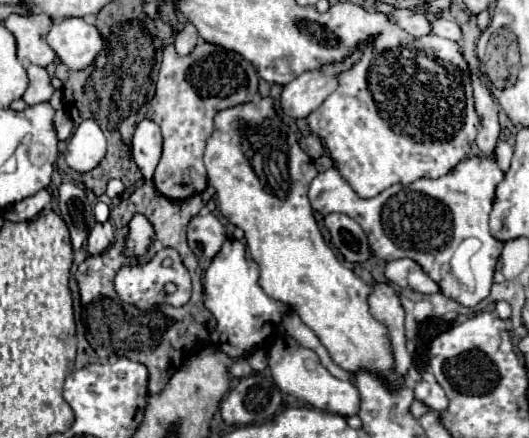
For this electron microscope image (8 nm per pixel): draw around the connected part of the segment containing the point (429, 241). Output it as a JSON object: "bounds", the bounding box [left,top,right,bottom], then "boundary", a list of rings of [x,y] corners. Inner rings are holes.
{"bounds":[309,155,503,307],"boundary":[[[481,155],[463,159],[455,169],[439,179],[417,179],[409,185],[393,185],[377,197],[361,199],[339,175],[339,171],[331,167],[313,179],[309,187],[309,201],[321,215],[345,213],[355,219],[367,233],[373,253],[383,261],[401,257],[417,261],[423,271],[439,283],[441,293],[457,299],[465,307],[473,307],[489,295],[495,265],[503,249],[503,243],[489,233],[489,211],[499,181],[503,181],[499,165]],[[467,237],[477,237],[481,241],[481,273],[475,273],[475,291],[455,283],[449,265],[455,249]]]}

